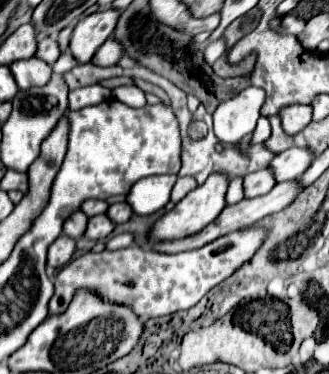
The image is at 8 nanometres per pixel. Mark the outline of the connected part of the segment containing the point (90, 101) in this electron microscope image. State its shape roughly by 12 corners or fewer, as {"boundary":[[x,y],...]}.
{"boundary":[[100,84],[84,86],[68,94],[68,108],[80,110],[110,98]]}

